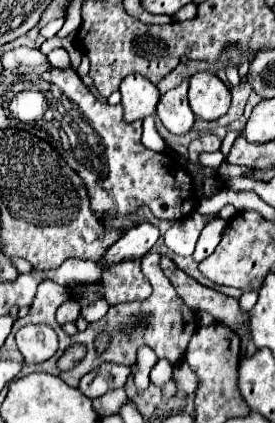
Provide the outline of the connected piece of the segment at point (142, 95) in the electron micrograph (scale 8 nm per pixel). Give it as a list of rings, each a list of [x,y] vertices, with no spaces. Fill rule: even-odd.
[[[128,75],[126,81],[120,85],[122,93],[122,107],[124,107],[124,121],[132,123],[156,113],[156,105],[160,101],[158,89],[146,81],[142,75]]]

